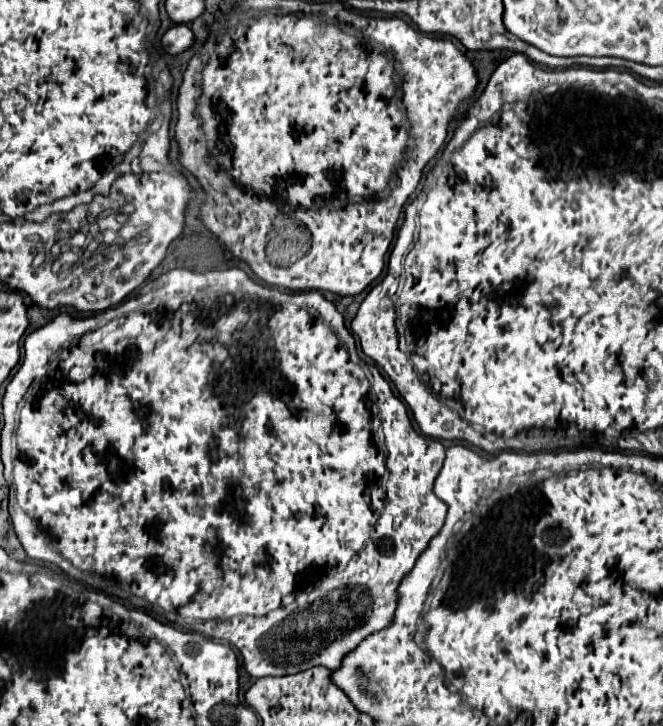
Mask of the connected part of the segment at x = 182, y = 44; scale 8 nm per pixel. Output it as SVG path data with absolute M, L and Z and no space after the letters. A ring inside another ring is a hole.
M176 24L176 26L172 26L172 28L164 34L164 38L162 38L164 50L166 50L168 54L180 54L180 52L188 50L194 42L196 42L194 32L192 32L186 24Z

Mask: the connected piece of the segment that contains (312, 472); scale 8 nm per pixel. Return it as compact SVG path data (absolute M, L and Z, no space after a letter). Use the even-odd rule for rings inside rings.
M184 268L170 270L170 272L162 274L158 280L146 282L138 290L134 300L126 300L120 306L114 306L114 308L110 308L106 312L100 312L100 314L94 314L94 316L82 318L82 320L80 318L70 318L68 314L60 314L52 322L48 322L46 326L34 330L24 340L24 362L20 364L18 372L8 382L6 394L4 394L4 400L2 400L2 414L4 414L2 462L4 462L4 478L9 486L8 510L10 518L12 518L12 524L14 524L14 530L18 534L18 540L24 546L28 558L42 560L42 562L52 562L58 568L62 568L66 574L76 578L76 580L82 580L82 576L90 576L90 586L100 590L100 592L104 592L104 594L108 592L110 596L128 598L128 600L134 600L134 596L140 598L140 600L146 600L148 604L158 606L162 610L158 614L162 618L166 618L170 624L178 626L178 628L188 628L188 630L194 630L194 632L202 632L204 636L214 638L214 640L228 640L234 648L240 650L240 654L244 658L244 668L254 678L296 674L296 672L308 670L312 666L326 666L326 668L332 668L332 670L340 668L342 658L348 652L352 652L366 636L390 626L390 620L394 618L396 604L398 604L398 594L396 594L398 584L414 568L418 556L428 548L430 540L442 530L444 520L446 520L446 512L448 512L446 504L438 496L434 496L434 480L436 480L438 472L442 470L446 448L442 446L440 440L422 436L422 434L418 434L414 430L414 426L410 422L410 416L408 416L406 404L392 394L387 380L375 365L363 364L362 368L366 371L364 372L358 364L354 364L350 360L350 356L356 356L354 347L356 347L355 338L353 334L350 334L350 330L344 326L343 316L340 316L336 306L326 300L324 296L320 296L318 292L296 292L296 294L280 292L278 288L272 288L272 286L266 286L266 284L260 284L260 282L252 280L240 268L230 268L230 270L222 270L222 272L214 270L214 272L204 272L204 274L190 272L190 270L184 270ZM242 360L256 360L254 362L254 370L250 366L250 368L246 368L246 372L242 372L242 374L238 374L234 378L234 368L236 368L236 372L238 372L238 368L244 368ZM384 470L388 470L390 476L388 476L386 490L384 490L384 510L382 510L382 476L384 476Z

